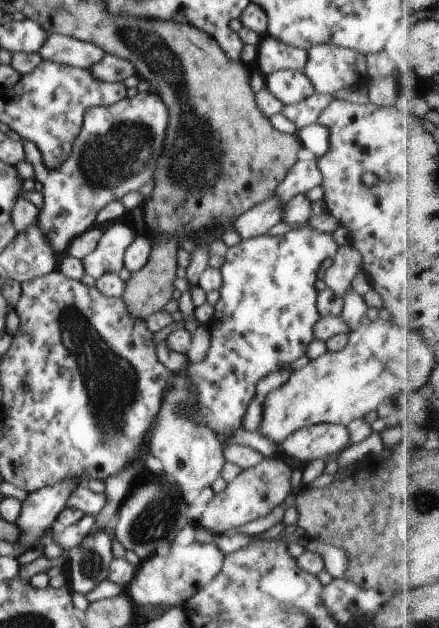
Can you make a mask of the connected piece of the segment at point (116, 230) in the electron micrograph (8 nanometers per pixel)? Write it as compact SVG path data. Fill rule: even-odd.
M120 221L106 226L97 247L82 259L85 273L96 280L105 274L118 274L126 249L134 239L133 229Z

